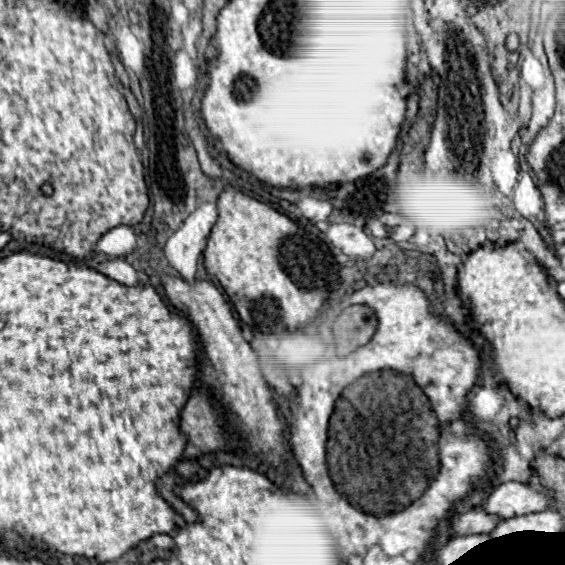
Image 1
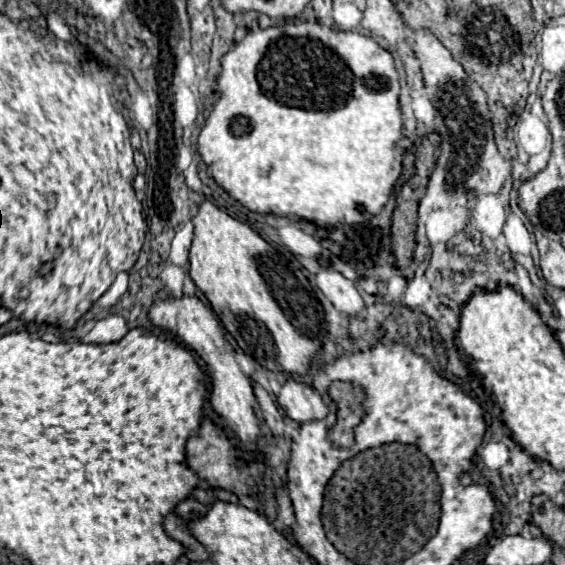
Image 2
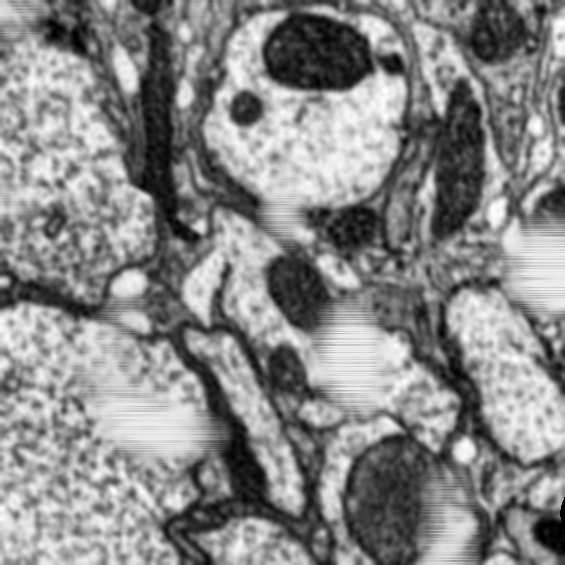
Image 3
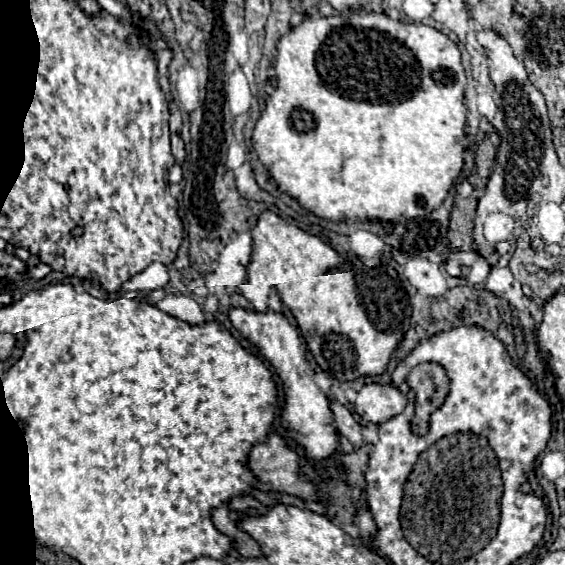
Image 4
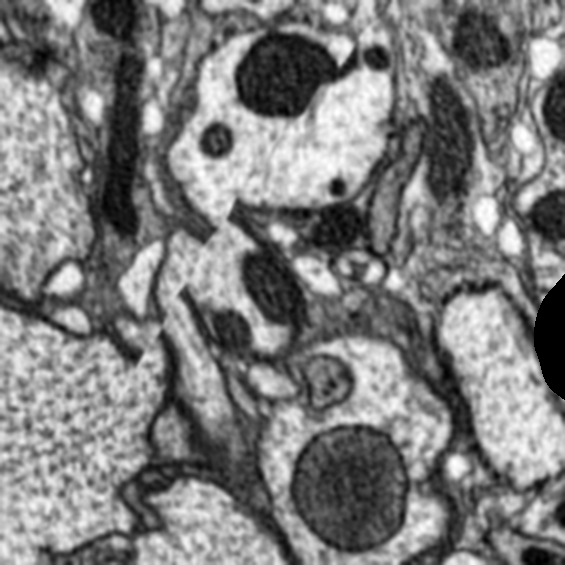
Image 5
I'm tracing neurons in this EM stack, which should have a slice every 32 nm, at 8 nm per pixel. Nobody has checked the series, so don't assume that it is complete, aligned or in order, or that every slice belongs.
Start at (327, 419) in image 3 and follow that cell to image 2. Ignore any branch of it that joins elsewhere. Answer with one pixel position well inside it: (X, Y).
(300, 401)

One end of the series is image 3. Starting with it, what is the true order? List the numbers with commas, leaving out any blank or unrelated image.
3, 1, 5, 4, 2

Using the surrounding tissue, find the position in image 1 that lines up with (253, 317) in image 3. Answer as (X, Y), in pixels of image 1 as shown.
(236, 273)

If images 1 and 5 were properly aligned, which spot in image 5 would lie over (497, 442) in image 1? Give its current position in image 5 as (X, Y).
(456, 509)

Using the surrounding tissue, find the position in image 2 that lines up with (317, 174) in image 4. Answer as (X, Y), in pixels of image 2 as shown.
(247, 172)

